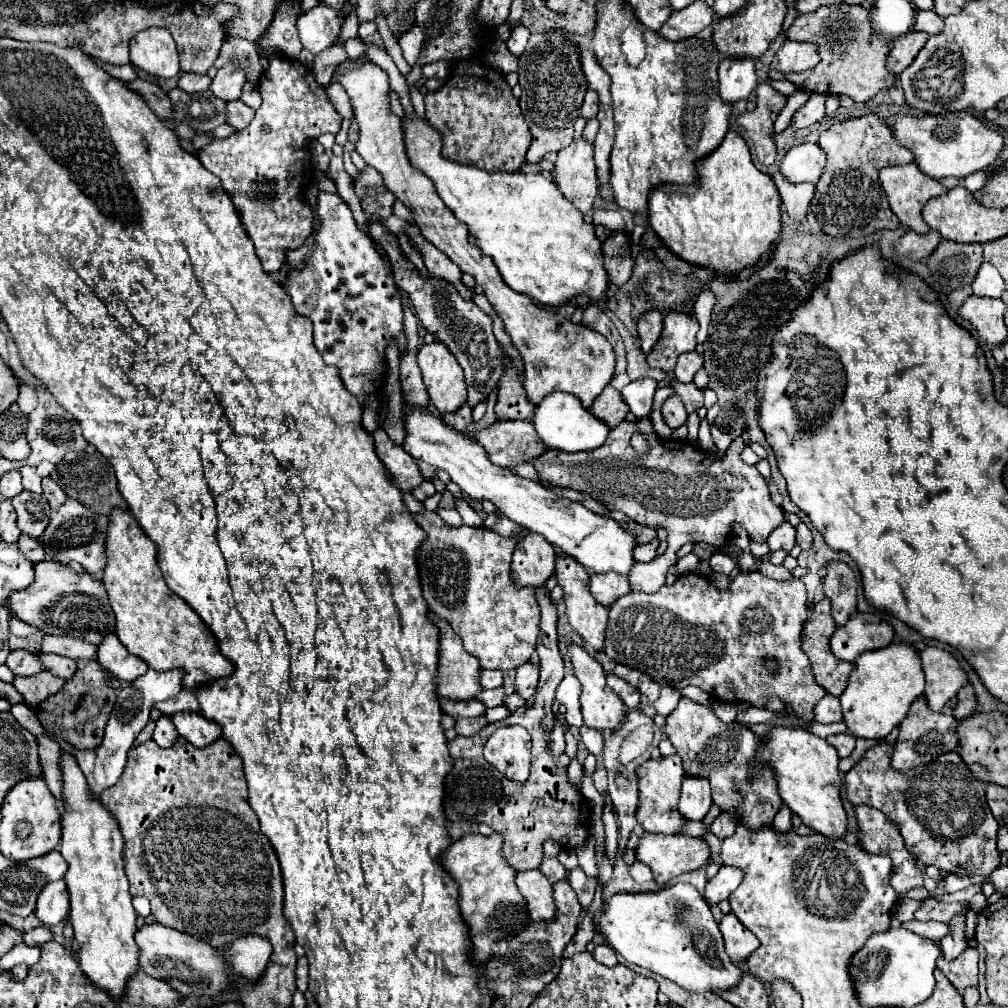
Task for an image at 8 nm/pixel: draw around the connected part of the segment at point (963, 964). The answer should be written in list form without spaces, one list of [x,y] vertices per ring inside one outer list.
[[[966,948],[952,962],[946,962],[942,952],[940,952],[940,958],[936,964],[956,990],[978,984],[978,950],[976,948]]]

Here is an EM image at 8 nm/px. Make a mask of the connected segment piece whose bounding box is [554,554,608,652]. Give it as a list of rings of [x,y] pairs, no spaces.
[[[558,554],[554,576],[558,580],[558,586],[564,590],[564,604],[566,604],[568,622],[572,624],[572,628],[584,638],[584,642],[592,650],[596,650],[596,652],[602,650],[604,648],[604,630],[606,630],[606,622],[608,622],[608,608],[600,606],[592,598],[592,594],[588,592],[588,572],[574,558],[568,558],[566,554]]]

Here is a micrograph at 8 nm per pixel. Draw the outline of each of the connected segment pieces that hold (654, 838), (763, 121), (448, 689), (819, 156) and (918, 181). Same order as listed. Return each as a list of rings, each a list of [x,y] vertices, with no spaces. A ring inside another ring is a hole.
[[[644,832],[640,836],[638,846],[636,846],[636,860],[648,864],[652,874],[654,874],[654,880],[660,886],[666,886],[672,878],[708,864],[710,848],[702,838],[692,838],[692,836],[686,836],[686,834],[664,836],[664,834],[648,834],[648,832]]]
[[[762,82],[756,88],[756,110],[742,114],[742,126],[746,134],[752,138],[758,160],[764,166],[772,166],[776,160],[774,122],[784,106],[786,98],[782,98],[782,94],[774,92],[766,82]]]
[[[428,614],[432,624],[440,630],[440,660],[438,660],[438,672],[436,672],[436,690],[454,700],[468,700],[476,698],[476,694],[482,690],[478,676],[480,676],[480,664],[474,656],[470,656],[462,648],[462,640],[454,630],[448,626],[448,622],[440,620],[436,614]]]
[[[798,144],[780,160],[780,172],[790,184],[816,182],[826,164],[826,154],[818,144]]]
[[[916,162],[906,166],[894,166],[880,170],[880,182],[888,196],[890,208],[898,214],[898,220],[908,230],[924,234],[928,224],[922,220],[922,206],[940,194],[946,194],[948,188],[942,186],[938,180],[926,178]]]

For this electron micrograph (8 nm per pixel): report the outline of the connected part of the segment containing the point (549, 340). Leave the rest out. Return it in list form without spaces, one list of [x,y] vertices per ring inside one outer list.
[[[362,62],[360,66],[340,72],[336,78],[350,96],[354,120],[360,128],[360,140],[356,144],[356,152],[364,158],[364,162],[372,168],[376,168],[386,182],[386,188],[410,208],[414,214],[416,226],[424,234],[426,240],[430,240],[436,248],[440,248],[462,272],[468,272],[476,278],[476,284],[482,286],[484,294],[488,296],[490,304],[498,312],[498,316],[504,320],[506,332],[510,334],[514,346],[520,350],[524,358],[524,390],[532,404],[538,404],[546,394],[560,390],[574,394],[584,408],[592,406],[596,396],[604,390],[604,386],[614,376],[614,350],[608,344],[608,340],[582,326],[566,320],[562,314],[554,310],[546,310],[536,306],[528,296],[514,292],[508,284],[504,284],[498,268],[494,266],[492,258],[482,254],[480,248],[472,246],[468,242],[468,228],[454,218],[454,214],[444,206],[442,198],[436,194],[436,188],[432,186],[430,178],[424,178],[420,170],[416,170],[404,152],[404,132],[402,132],[402,120],[390,110],[390,86],[388,86],[388,74],[372,64]]]

